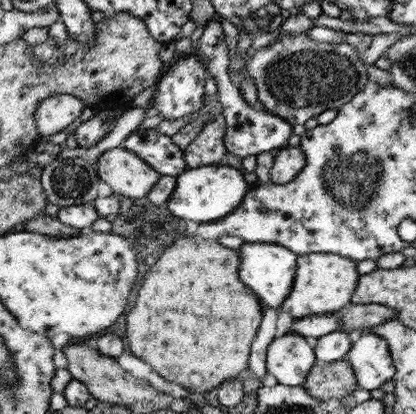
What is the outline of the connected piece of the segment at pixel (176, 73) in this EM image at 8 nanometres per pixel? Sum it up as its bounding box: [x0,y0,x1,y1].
[146,55,208,120]

